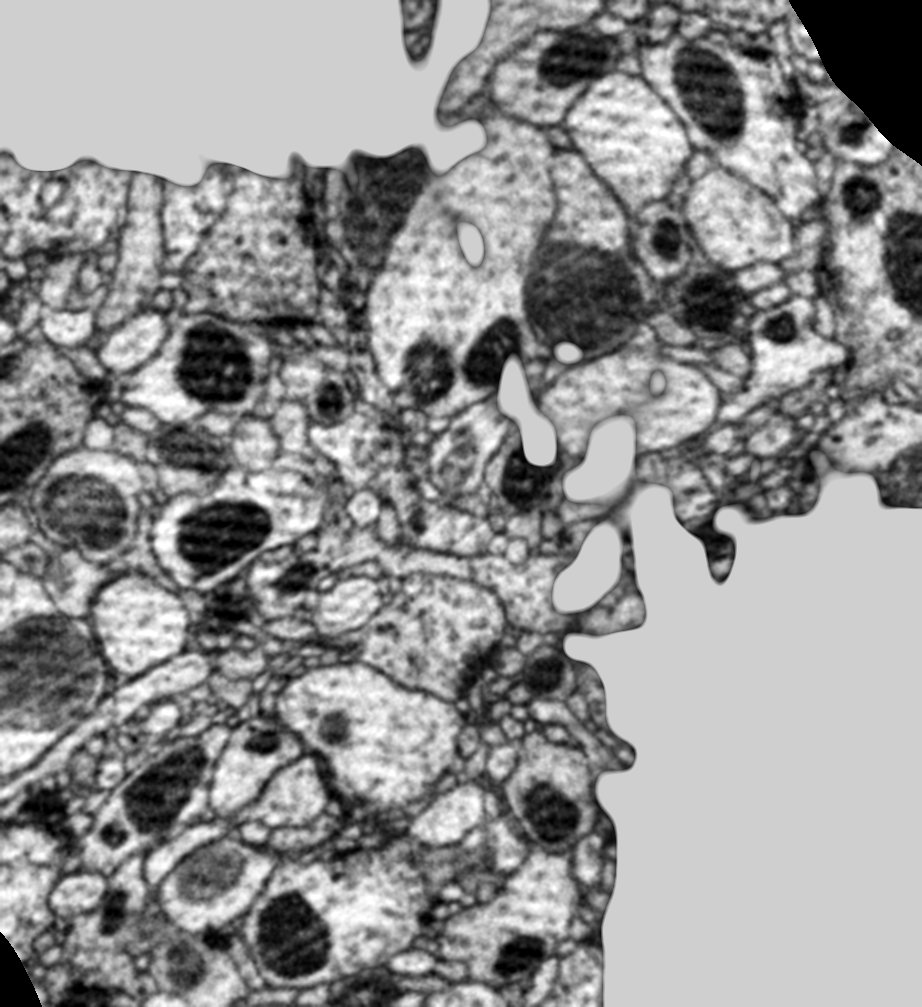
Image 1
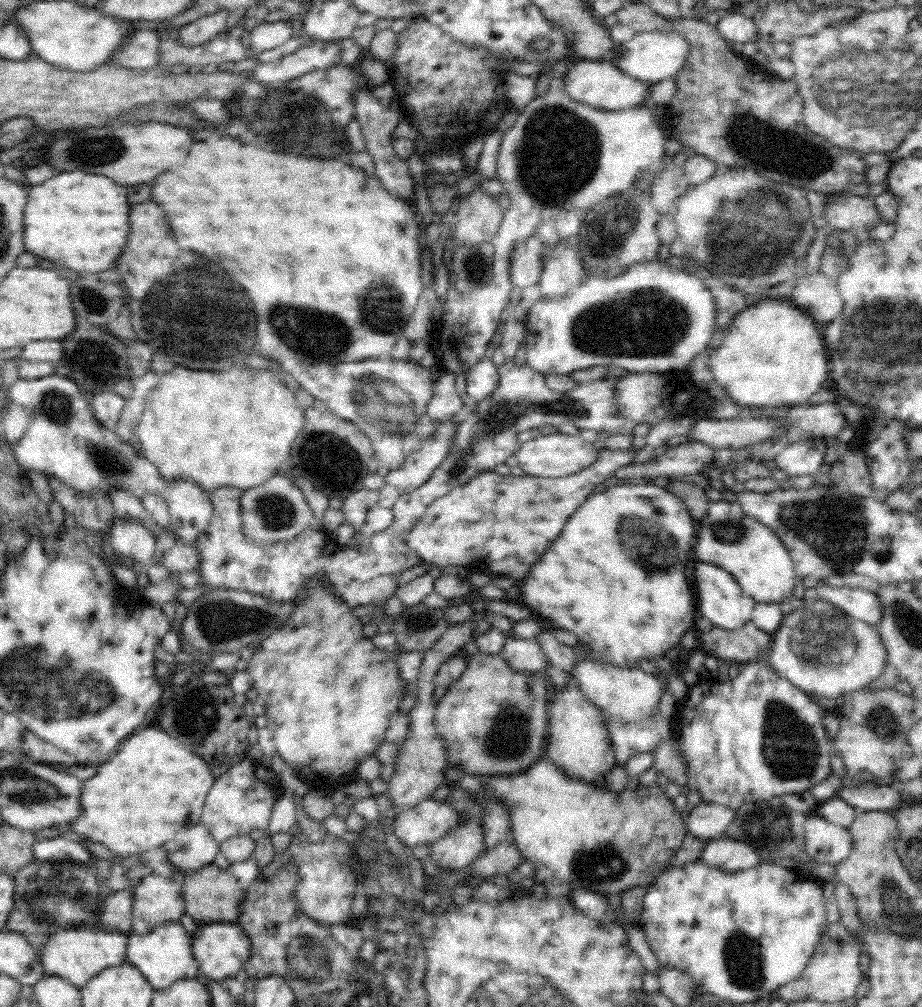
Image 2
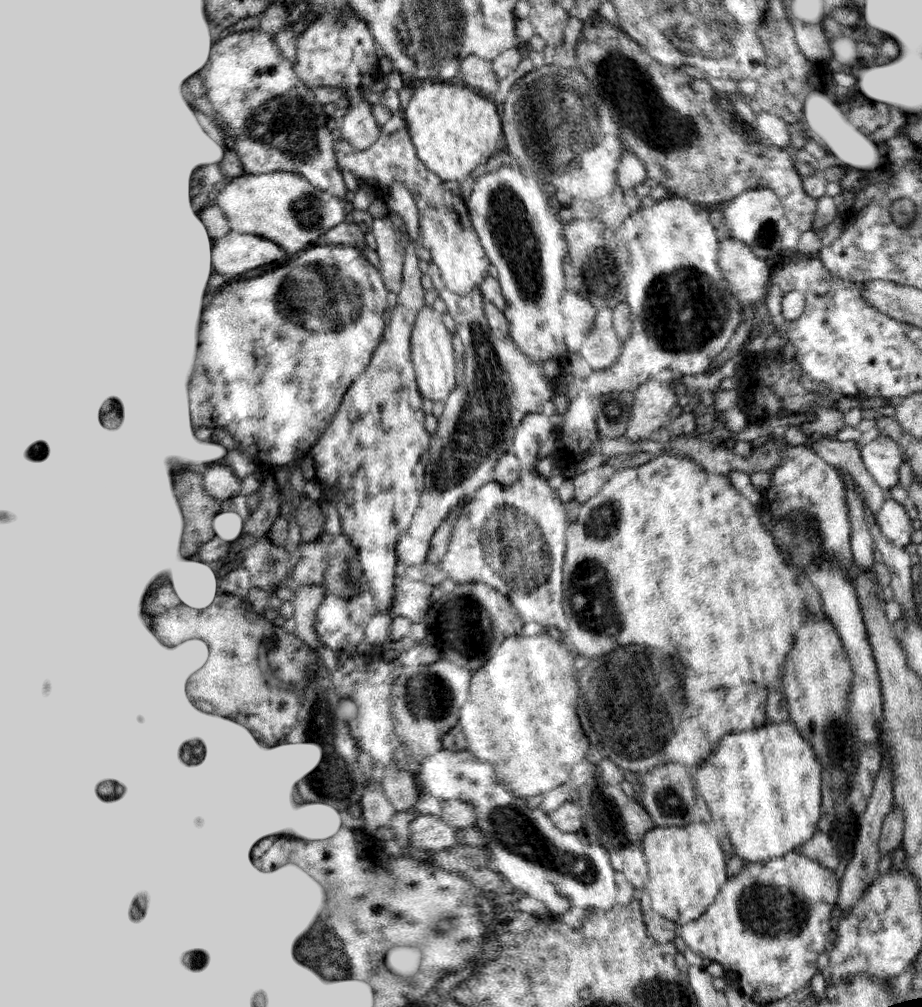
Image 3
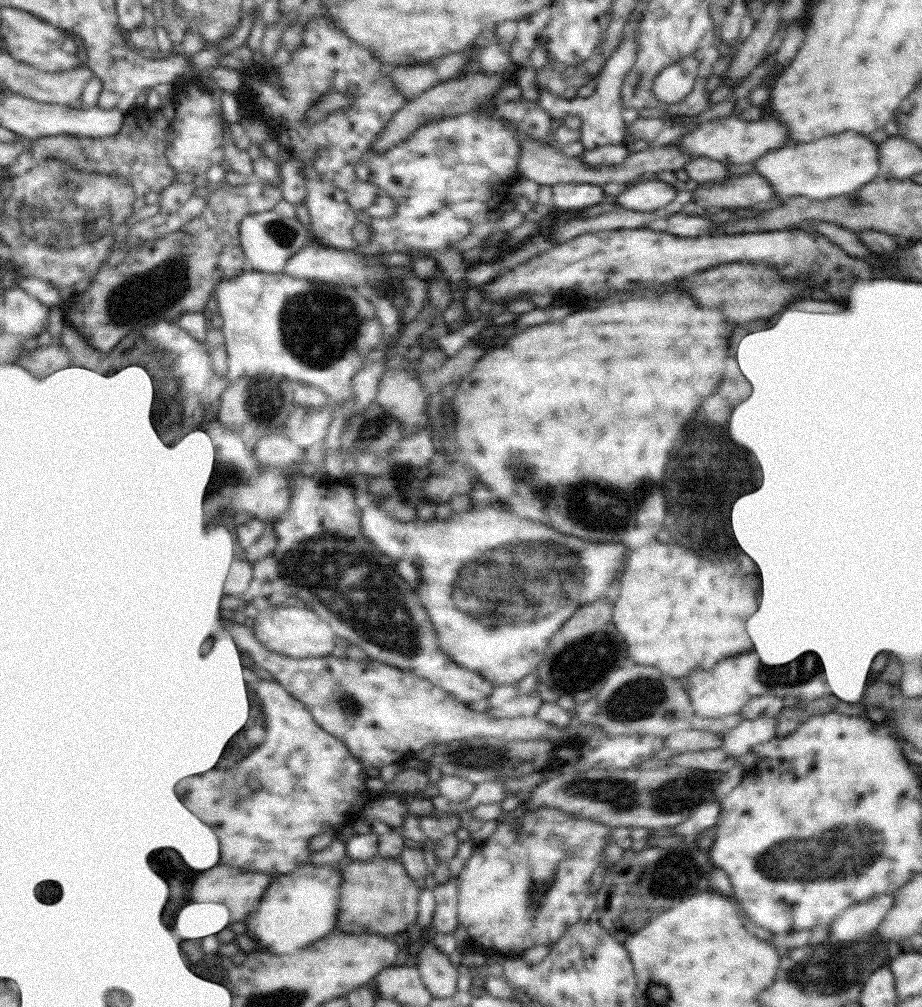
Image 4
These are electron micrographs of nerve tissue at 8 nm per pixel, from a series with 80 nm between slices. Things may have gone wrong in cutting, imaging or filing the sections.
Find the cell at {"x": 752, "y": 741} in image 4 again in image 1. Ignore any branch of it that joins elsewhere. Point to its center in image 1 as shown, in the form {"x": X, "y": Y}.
{"x": 774, "y": 438}

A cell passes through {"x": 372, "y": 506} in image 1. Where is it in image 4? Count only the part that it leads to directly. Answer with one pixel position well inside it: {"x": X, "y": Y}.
{"x": 503, "y": 583}

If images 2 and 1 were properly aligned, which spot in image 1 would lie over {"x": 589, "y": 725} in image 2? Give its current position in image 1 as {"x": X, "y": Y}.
{"x": 488, "y": 843}

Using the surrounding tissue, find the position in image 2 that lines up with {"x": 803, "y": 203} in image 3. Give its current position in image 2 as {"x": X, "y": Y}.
{"x": 654, "y": 16}

